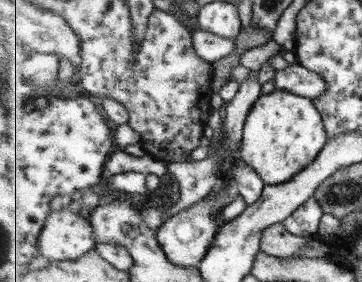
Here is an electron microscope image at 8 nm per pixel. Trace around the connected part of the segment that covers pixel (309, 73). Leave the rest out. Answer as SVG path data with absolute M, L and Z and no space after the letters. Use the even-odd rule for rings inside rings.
M297 62L277 70L274 81L277 88L313 99L323 97L329 87L328 81L320 73Z

